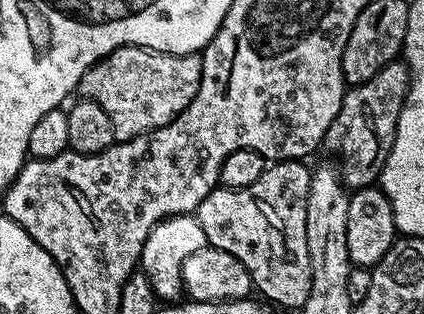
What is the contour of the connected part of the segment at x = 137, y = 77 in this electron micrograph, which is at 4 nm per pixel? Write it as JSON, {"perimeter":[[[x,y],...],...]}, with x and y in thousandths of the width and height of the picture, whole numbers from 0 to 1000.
{"perimeter":[[[283,150],[229,191],[205,220],[205,232],[196,232],[186,290],[198,312],[224,322],[224,334],[248,350],[252,373],[262,373],[262,398],[271,398],[276,452],[297,455],[347,417],[370,417],[384,398],[413,385],[422,360],[450,334],[469,283],[476,232],[474,178],[465,169],[406,175],[392,162],[358,162],[354,150]]]}

